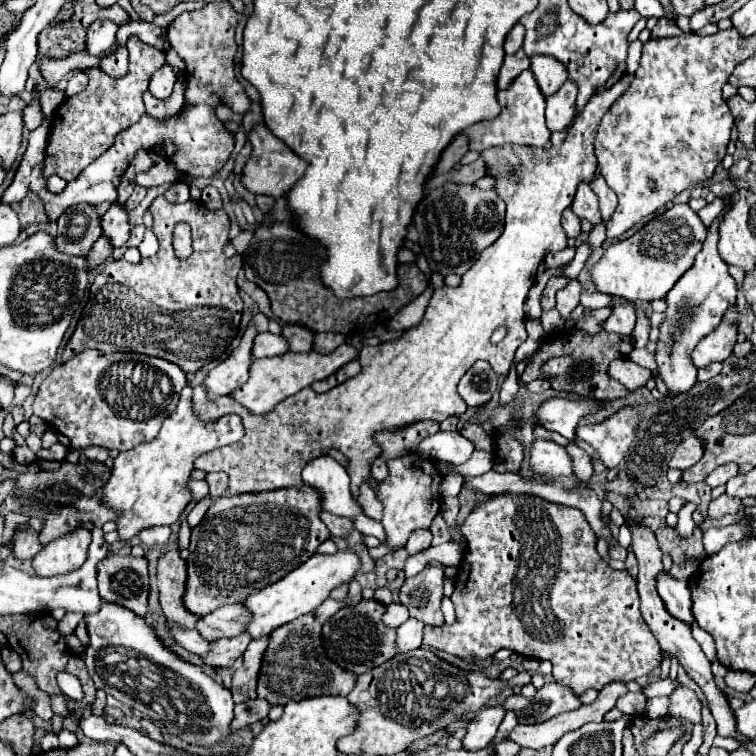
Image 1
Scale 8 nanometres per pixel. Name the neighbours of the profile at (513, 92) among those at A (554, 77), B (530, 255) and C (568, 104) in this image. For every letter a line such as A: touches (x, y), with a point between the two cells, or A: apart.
A: touches (537, 83)
B: touches (511, 143)
C: touches (545, 118)

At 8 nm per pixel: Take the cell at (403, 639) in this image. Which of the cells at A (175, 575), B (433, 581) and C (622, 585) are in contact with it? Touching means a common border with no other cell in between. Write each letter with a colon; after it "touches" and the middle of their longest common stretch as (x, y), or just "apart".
A: apart
B: touches (417, 619)
C: touches (422, 634)

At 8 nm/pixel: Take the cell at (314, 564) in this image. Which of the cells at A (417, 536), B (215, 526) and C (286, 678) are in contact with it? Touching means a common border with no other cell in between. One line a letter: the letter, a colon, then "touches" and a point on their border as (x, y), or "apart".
A: apart
B: touches (281, 578)
C: touches (300, 615)

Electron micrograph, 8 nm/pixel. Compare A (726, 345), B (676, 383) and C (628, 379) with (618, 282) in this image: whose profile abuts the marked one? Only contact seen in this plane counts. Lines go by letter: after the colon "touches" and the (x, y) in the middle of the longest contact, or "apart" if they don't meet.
A: apart
B: touches (691, 266)
C: apart

